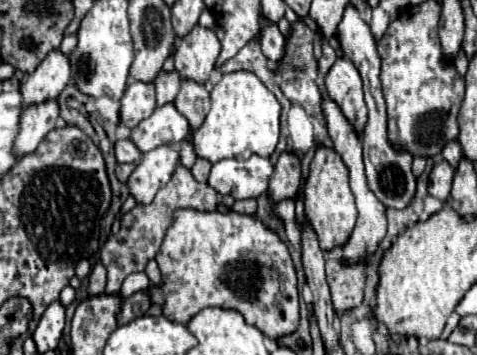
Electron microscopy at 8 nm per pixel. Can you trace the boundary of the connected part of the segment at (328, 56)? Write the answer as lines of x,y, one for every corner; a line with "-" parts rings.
324,36
322,38
322,43
322,56
318,60
318,67
320,76
325,77
333,63
337,60
337,55

